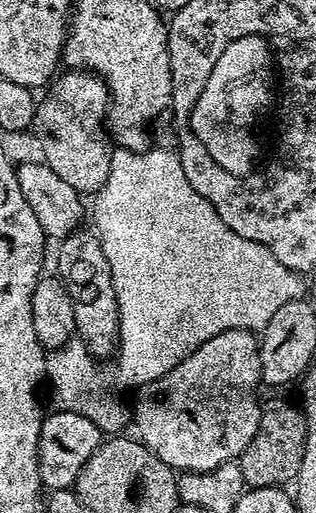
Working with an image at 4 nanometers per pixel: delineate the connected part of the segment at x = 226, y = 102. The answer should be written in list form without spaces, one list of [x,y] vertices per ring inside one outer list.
[[[248,34],[227,44],[219,60],[213,62],[211,76],[207,76],[207,88],[203,88],[191,112],[189,126],[219,168],[244,176],[258,169],[261,129],[272,106],[274,109],[275,55],[266,38]]]

